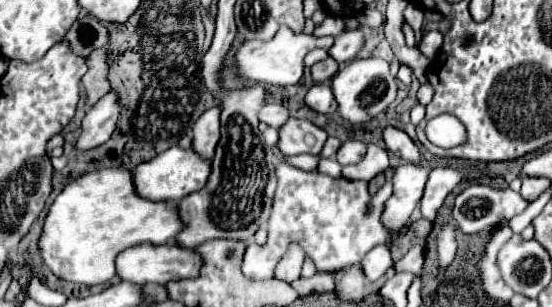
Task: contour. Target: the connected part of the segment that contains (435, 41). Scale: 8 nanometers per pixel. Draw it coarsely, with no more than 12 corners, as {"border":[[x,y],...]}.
{"border":[[424,34],[420,52],[434,58],[442,44],[442,34]]}

